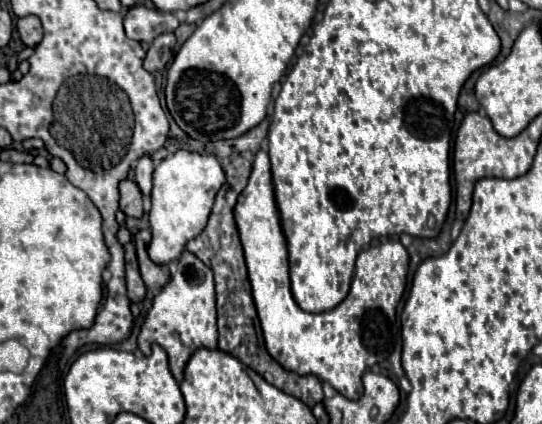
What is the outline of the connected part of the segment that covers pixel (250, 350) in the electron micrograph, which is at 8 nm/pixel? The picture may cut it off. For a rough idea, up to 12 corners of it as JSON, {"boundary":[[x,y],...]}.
{"boundary":[[234,156],[206,228],[186,244],[214,272],[218,348],[308,408],[314,374],[264,346],[234,204],[252,162]]}

